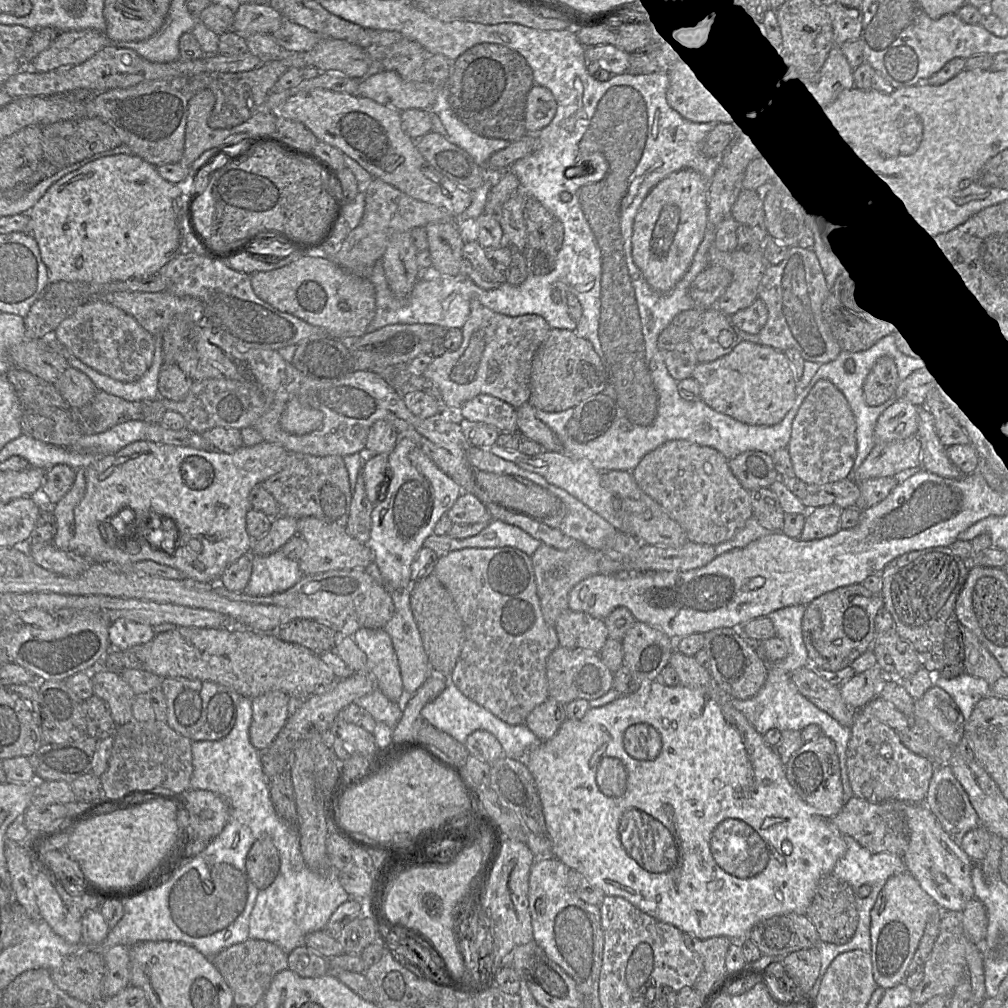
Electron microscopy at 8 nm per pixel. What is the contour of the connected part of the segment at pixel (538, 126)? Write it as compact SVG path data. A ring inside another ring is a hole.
M533 85L527 95L525 127L528 133L538 133L554 118L557 102L552 92L539 85Z

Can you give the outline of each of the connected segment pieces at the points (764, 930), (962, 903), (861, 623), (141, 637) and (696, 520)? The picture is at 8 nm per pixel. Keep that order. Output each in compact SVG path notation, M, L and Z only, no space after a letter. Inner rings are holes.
M786 913L758 922L748 938L763 955L783 959L786 955L805 948L818 947L820 936L804 914Z
M908 804L906 822L909 832L908 848L903 855L906 870L919 881L943 911L960 913L970 900L976 899L971 877L971 859L960 843L953 841L943 830L925 804Z
M854 584L826 593L806 607L802 635L811 667L817 671L837 672L871 650L876 638L876 616L884 602L863 584Z
M119 618L109 625L110 649L130 650L145 644L155 636L153 627L132 620Z
M672 440L666 442L665 444L647 454L640 461L637 467L633 471L631 471L631 473L640 489L656 502L658 502L660 506L680 525L686 535L687 542L694 542L698 544L706 544L712 546L719 545L732 539L735 534L744 527L746 521L753 517L750 492L743 488L738 479L734 476L729 467L729 461L725 458L725 456L714 448L700 446L687 440Z

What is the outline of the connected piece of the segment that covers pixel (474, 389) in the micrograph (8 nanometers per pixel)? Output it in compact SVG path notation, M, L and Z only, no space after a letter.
M472 298L469 318L461 330L461 346L433 358L423 374L439 389L444 406L457 412L465 402L479 394L491 395L515 409L528 402L532 361L551 330L547 321L538 314L501 314Z

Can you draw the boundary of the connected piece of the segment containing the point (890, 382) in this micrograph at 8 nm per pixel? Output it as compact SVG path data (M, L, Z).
M883 356L876 362L864 383L866 403L879 406L895 396L900 380L893 358Z

